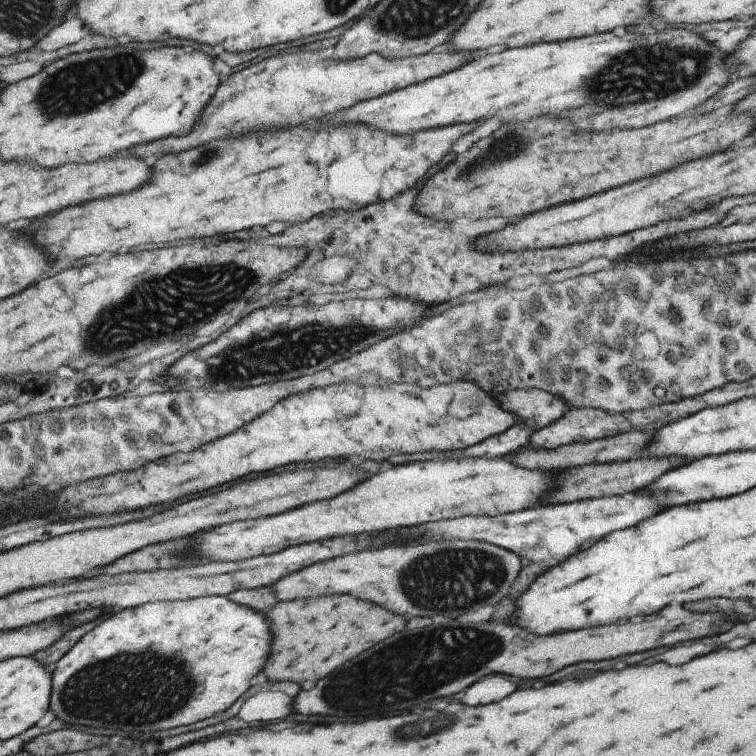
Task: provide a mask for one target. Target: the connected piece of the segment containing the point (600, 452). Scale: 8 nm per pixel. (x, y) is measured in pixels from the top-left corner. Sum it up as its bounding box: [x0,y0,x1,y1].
[513,432,649,470]

